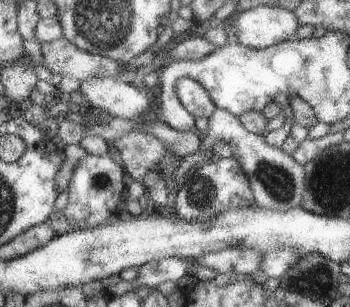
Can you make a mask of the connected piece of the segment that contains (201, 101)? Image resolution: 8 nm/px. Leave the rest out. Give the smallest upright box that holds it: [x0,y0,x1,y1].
[176,80,219,120]

